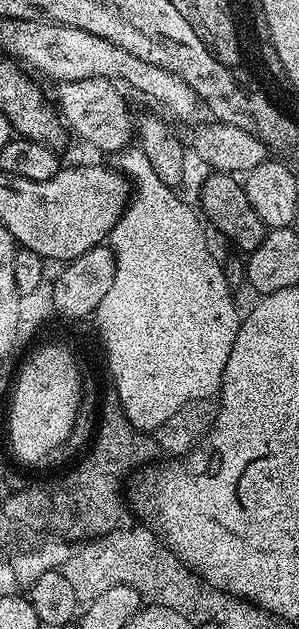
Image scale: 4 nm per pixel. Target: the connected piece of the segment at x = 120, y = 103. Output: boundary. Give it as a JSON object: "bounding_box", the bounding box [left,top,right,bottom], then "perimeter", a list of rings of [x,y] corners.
{"bounding_box":[55,78,137,154],"perimeter":[[[103,78],[79,79],[62,81],[59,85],[59,92],[55,102],[57,111],[63,118],[64,124],[72,133],[75,132],[83,140],[88,140],[95,148],[100,148],[103,152],[112,152],[118,154],[132,143],[133,133],[136,131],[137,124],[133,119],[131,120],[131,112],[124,96],[119,92],[120,88],[114,81]]]}

